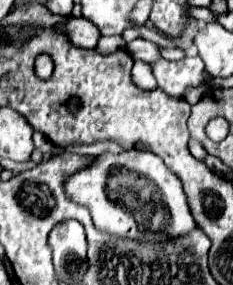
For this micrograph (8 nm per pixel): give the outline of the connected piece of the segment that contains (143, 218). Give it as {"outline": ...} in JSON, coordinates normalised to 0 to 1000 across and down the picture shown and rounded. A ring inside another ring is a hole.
{"outline":[[[644,530],[438,537],[403,572],[335,593],[275,635],[283,691],[361,719],[421,811],[575,846],[721,846],[773,839],[850,789],[815,754],[773,628]]]}

